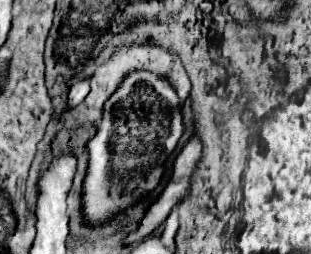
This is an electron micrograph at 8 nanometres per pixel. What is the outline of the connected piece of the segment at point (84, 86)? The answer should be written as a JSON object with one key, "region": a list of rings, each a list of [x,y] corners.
{"region":[[[80,79],[76,83],[70,85],[70,91],[68,91],[68,107],[76,107],[78,103],[84,101],[84,97],[88,95],[90,91],[90,81],[88,79]]]}

